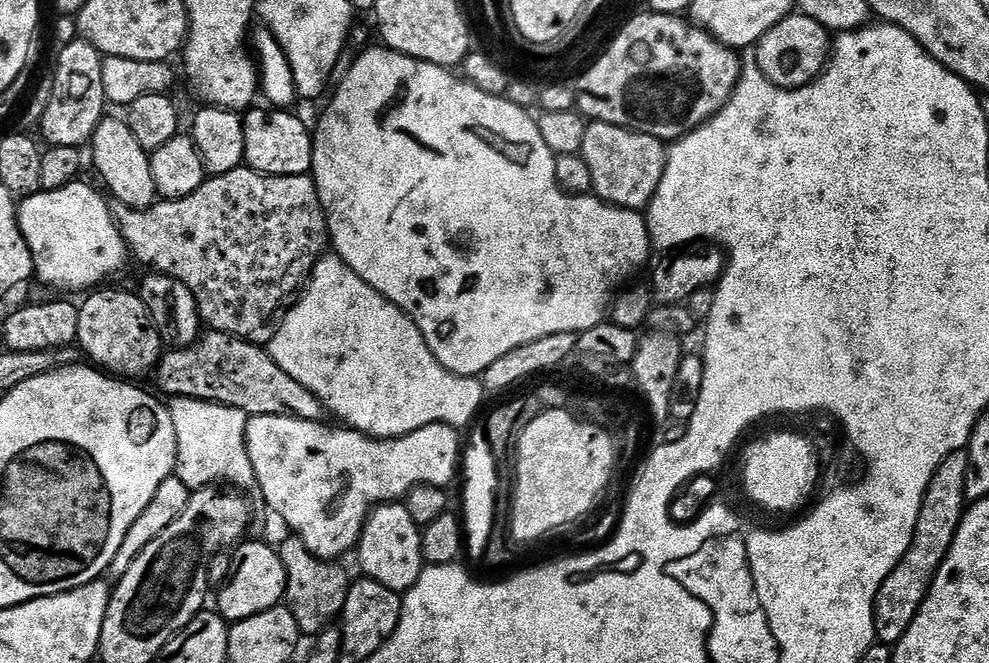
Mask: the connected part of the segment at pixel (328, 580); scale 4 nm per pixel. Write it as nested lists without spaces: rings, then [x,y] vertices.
[[[288,534],[278,551],[282,558],[282,566],[286,566],[286,590],[284,600],[290,614],[294,614],[294,622],[298,622],[301,633],[305,637],[315,638],[321,632],[333,627],[344,610],[346,594],[350,583],[350,575],[343,568],[343,563],[323,560],[314,555],[295,534]]]

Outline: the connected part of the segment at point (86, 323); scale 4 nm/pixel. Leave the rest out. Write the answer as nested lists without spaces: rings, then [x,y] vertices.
[[[96,290],[91,294],[85,295],[83,297],[84,304],[79,305],[80,313],[78,314],[78,334],[76,335],[76,344],[78,345],[79,351],[84,352],[89,356],[91,363],[96,365],[98,368],[102,369],[105,373],[111,374],[116,378],[136,378],[132,376],[144,376],[147,374],[155,373],[157,364],[160,363],[160,358],[162,353],[165,351],[166,345],[163,340],[161,340],[158,330],[154,326],[152,321],[152,315],[148,312],[148,308],[144,305],[144,301],[140,299],[139,295],[135,291],[132,292],[100,292],[104,290]]]

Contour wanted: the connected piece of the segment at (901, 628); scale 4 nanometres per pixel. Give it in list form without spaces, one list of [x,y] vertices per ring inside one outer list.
[[[961,450],[952,452],[942,466],[934,474],[934,478],[922,504],[922,514],[918,516],[918,526],[912,539],[910,550],[894,566],[890,578],[882,582],[882,590],[878,590],[876,599],[876,639],[881,644],[895,646],[904,637],[906,630],[914,622],[950,546],[954,542],[954,534],[958,534],[958,526],[966,511],[964,499],[964,479],[968,473],[968,454]]]

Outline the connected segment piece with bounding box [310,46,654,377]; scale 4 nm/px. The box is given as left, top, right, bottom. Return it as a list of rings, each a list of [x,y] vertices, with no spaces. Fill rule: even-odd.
[[[368,46],[363,49],[365,52],[349,66],[348,73],[344,77],[342,77],[343,75],[339,77],[339,80],[341,79],[340,85],[338,85],[338,80],[338,83],[335,85],[335,88],[337,87],[336,93],[334,93],[334,88],[334,91],[331,93],[331,96],[333,95],[332,101],[329,102],[328,109],[325,110],[324,117],[320,120],[320,125],[315,125],[312,138],[314,158],[312,159],[312,171],[310,175],[312,181],[316,184],[318,198],[322,202],[322,210],[328,223],[330,244],[334,249],[335,255],[342,257],[346,262],[346,266],[350,266],[350,270],[354,270],[354,274],[358,274],[358,278],[362,278],[362,282],[366,282],[374,290],[378,290],[378,294],[382,294],[390,302],[394,302],[394,306],[402,309],[418,326],[422,338],[426,338],[426,342],[430,346],[430,350],[438,358],[438,362],[442,362],[442,366],[446,366],[450,371],[459,376],[479,377],[490,365],[498,362],[498,358],[510,354],[510,350],[518,350],[518,346],[526,346],[530,342],[538,342],[538,338],[546,338],[550,334],[566,334],[567,332],[579,334],[590,330],[590,326],[601,324],[601,321],[605,319],[606,313],[609,311],[614,297],[617,295],[618,289],[625,283],[623,280],[627,276],[634,275],[647,262],[648,255],[654,251],[652,239],[648,237],[647,219],[639,211],[631,208],[616,208],[612,204],[605,204],[604,201],[596,199],[595,195],[592,194],[587,196],[569,196],[568,193],[563,192],[554,178],[556,156],[550,150],[550,146],[546,146],[546,142],[542,142],[539,123],[534,119],[534,116],[531,116],[533,113],[529,109],[519,108],[514,102],[505,99],[504,96],[486,94],[482,90],[478,90],[473,84],[469,84],[467,80],[457,75],[455,71],[443,68],[440,64],[431,64],[425,60],[419,60],[413,56],[395,52],[395,50],[387,46],[379,46],[380,48],[370,47]]]

